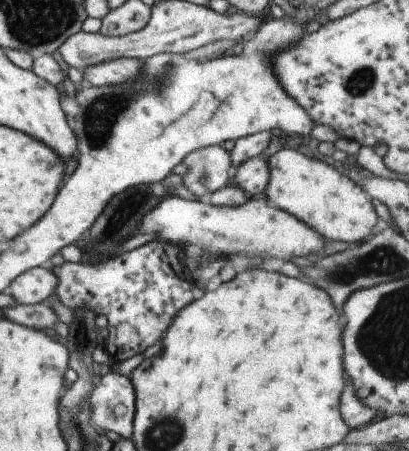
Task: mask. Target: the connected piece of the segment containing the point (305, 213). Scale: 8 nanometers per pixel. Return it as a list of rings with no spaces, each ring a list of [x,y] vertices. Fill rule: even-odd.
[[[280,150],[266,161],[268,184],[263,194],[272,207],[282,210],[326,240],[357,244],[376,225],[377,211],[372,200],[352,180],[320,160],[296,150]]]

